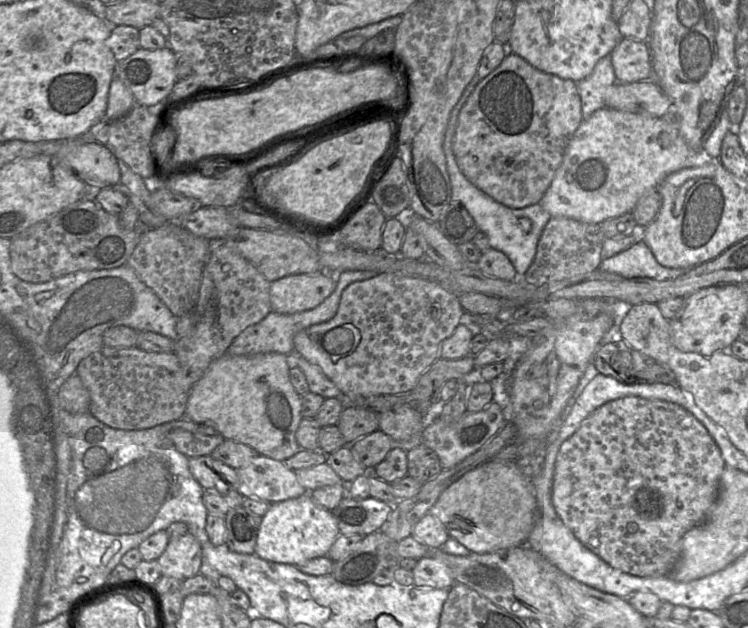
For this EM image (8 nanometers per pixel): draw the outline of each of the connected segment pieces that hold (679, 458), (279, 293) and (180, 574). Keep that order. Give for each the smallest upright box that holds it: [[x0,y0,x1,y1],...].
[[551,397,725,577],[270,270,336,314],[157,532,205,580]]

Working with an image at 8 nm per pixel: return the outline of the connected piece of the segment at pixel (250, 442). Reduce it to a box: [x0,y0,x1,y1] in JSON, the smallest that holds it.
[185,353,303,461]

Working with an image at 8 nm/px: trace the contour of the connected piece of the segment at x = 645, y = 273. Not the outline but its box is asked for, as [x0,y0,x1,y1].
[599,238,689,281]

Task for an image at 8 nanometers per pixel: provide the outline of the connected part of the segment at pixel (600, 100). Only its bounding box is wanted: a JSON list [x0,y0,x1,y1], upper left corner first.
[575,54,617,120]

